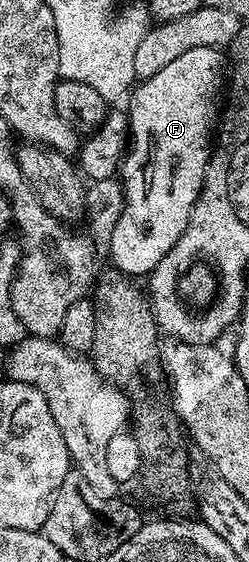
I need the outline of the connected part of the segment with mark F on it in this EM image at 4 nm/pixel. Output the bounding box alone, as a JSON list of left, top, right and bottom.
[108,48,224,276]

